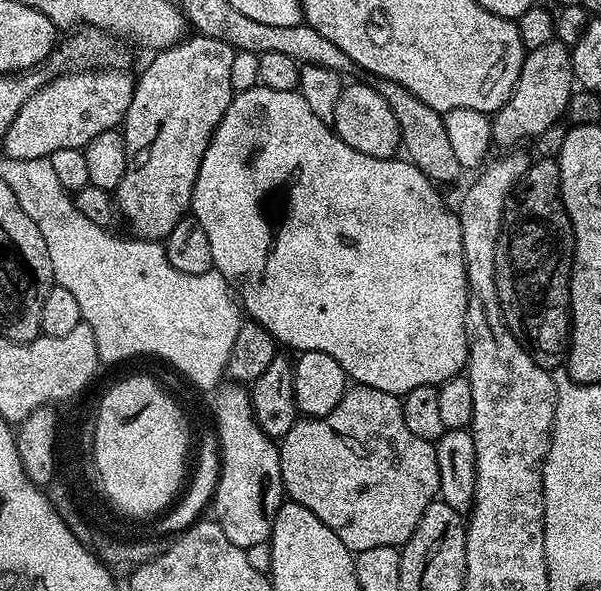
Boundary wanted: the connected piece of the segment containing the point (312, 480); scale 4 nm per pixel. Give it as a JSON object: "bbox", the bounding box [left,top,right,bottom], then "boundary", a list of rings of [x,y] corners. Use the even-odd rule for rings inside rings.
{"bbox":[278,385,439,553],"boundary":[[[362,385],[348,386],[347,392],[337,401],[333,413],[325,417],[296,418],[293,429],[285,433],[278,444],[281,461],[281,481],[286,498],[305,505],[309,513],[317,513],[342,543],[353,553],[377,549],[377,545],[402,548],[411,539],[421,513],[430,503],[436,502],[439,493],[437,453],[432,440],[417,437],[405,425],[405,413],[400,396],[390,395],[381,389]]]}

